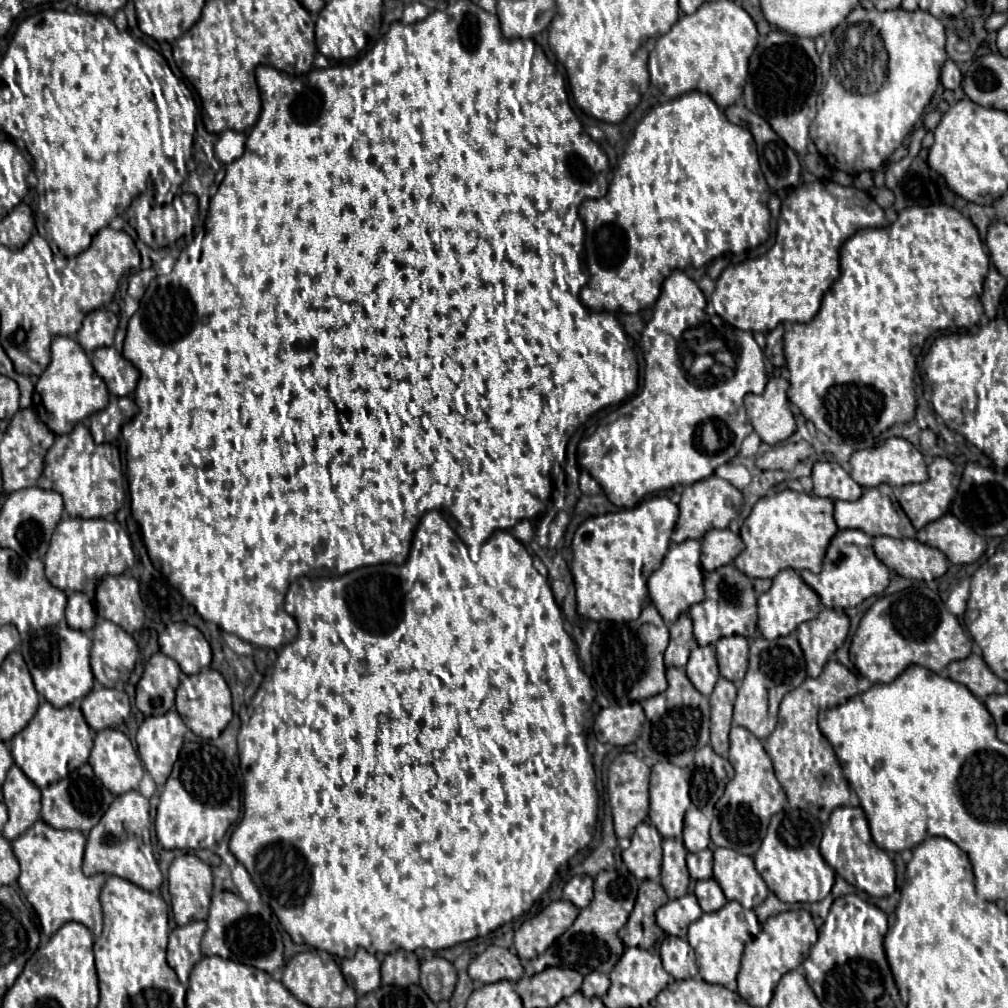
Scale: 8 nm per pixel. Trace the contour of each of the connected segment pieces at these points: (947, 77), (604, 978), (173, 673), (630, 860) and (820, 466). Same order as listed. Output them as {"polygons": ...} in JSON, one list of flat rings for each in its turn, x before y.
{"polygons":[[[948,59,948,61,944,63,940,81,942,81,942,85,944,85,946,89,958,89,958,87,960,87,960,83,962,83,962,73,960,73,958,65,956,65,952,59]],[[592,971,592,975,584,977,582,983,582,993,586,997,602,997,610,987,610,979,608,975,600,975,598,971]],[[154,653,136,685,136,707,144,715,164,715,174,707,180,667,164,653]],[[648,821,640,823,632,835,632,845,622,851,622,859,634,877,656,881,662,863,662,837,656,827]],[[818,461,812,469,812,481,818,497,856,501,862,495,862,487,838,463]]]}

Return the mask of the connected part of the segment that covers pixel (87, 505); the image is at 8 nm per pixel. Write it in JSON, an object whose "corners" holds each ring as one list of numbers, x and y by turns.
{"corners":[[78,423,68,435,56,435,54,445,44,457,44,471,38,487,58,491,64,499,64,509,70,517,94,519,108,517,123,505,126,491,120,453,110,443,94,443,88,427]]}

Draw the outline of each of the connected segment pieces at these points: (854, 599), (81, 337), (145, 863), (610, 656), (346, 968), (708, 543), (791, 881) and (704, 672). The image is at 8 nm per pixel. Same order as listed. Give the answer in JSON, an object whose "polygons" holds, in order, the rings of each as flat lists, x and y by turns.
{"polygons":[[[844,529,834,535,826,549,822,571,810,573,802,571,802,579,818,593,824,607,832,609,848,609,860,605,864,599,882,593,888,587,888,567,876,559,876,553,872,549,872,537,866,535,860,529]],[[96,309,84,317,84,323,76,335,78,343,90,355,96,347,110,347,118,327,118,317,112,311]],[[128,791,112,801,112,807,104,813,104,819,88,833,84,863,84,875,116,875,150,893,156,893,162,885,162,871,154,859,150,845,150,803,140,791]],[[646,605,640,617,628,623,602,621,592,643,594,681,598,683,600,691,606,697,612,697,618,705,642,701,666,691,668,683,664,677,666,667,662,655,669,640,669,629,654,605]],[[364,949,356,951,356,955,352,959,344,959,340,963,340,967,342,967,346,983,354,987,358,997,362,997,370,991,376,991,376,987,380,987,380,983,382,983,380,961]],[[712,529,702,539,702,567,714,571,716,567,728,565,744,549,740,535,730,529]],[[784,809,784,811,780,811,780,813,776,813,772,817,768,833,766,833,758,853,754,855,754,863,756,863,756,871,762,875,768,889,772,893,776,893,778,899,782,899,786,903,808,903,808,901,824,899,831,892,836,874,820,855,820,849,818,849,820,835,822,835,822,823,816,817,812,817,810,813,806,813,806,811]],[[714,645,708,647,696,647,690,653,690,659,686,663,686,675,692,679,692,685,702,693,710,695,720,673,716,665,716,649]]]}

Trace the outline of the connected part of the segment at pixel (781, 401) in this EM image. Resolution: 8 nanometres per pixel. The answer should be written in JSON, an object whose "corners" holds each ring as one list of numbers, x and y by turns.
{"corners":[[772,377,760,395,746,395,744,405,748,419,760,439,768,445,786,441,796,431,796,421,788,401,790,383,782,377]]}

